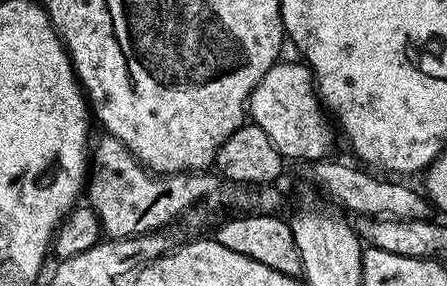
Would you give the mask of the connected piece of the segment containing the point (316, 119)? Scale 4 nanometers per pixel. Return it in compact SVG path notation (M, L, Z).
M284 60L273 64L271 70L259 78L255 90L249 95L248 119L257 124L267 138L271 138L275 150L279 150L286 161L324 160L333 148L335 128L322 105L321 97L317 95L313 69L304 62L296 64L293 60Z

